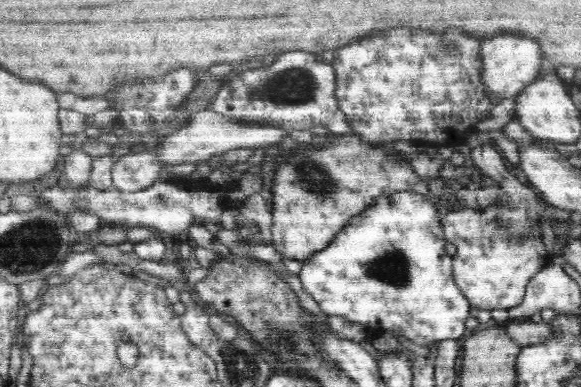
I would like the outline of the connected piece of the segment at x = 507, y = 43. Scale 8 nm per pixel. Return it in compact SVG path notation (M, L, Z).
M504 34L504 36L494 36L482 42L482 68L481 81L485 92L493 98L504 100L517 94L526 88L535 78L541 74L539 72L550 67L546 60L543 60L542 52L538 44L530 38L524 36L514 36L514 34Z

